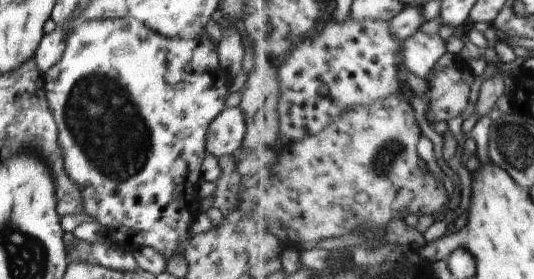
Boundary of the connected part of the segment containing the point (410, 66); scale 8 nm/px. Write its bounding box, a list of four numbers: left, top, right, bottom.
[404,31,448,80]

